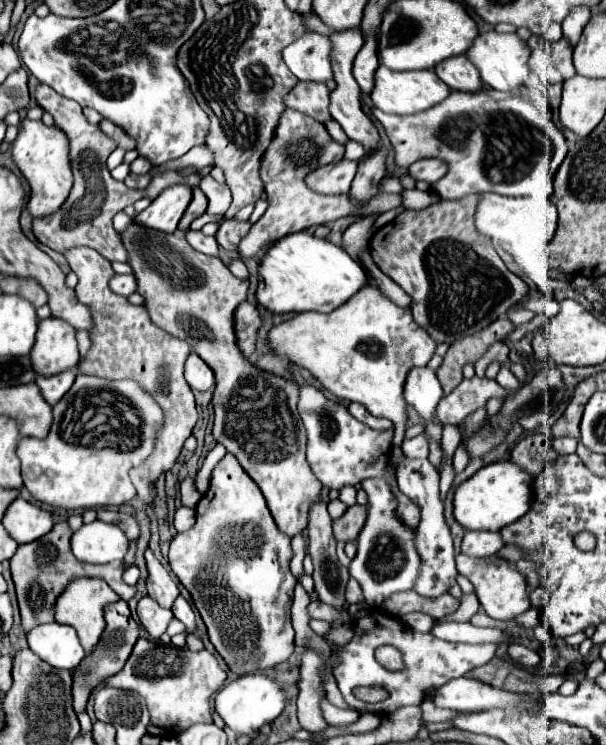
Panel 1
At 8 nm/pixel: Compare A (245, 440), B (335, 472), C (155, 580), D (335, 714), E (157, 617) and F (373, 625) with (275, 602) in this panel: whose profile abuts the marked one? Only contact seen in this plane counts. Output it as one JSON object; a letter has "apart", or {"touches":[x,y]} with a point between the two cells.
{"A":{"touches":[261,494]},"B":"apart","C":{"touches":[172,574]},"D":"apart","E":"apart","F":"apart"}

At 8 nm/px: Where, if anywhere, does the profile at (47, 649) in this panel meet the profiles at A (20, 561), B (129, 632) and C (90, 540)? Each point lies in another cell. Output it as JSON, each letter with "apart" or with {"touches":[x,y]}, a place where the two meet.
{"A":{"touches":[40,624]},"B":{"touches":[80,663]},"C":"apart"}

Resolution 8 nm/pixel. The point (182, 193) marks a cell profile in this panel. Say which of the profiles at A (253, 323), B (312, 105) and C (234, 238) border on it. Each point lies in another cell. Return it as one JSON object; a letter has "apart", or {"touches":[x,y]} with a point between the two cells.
{"A":"apart","B":"apart","C":"apart"}

